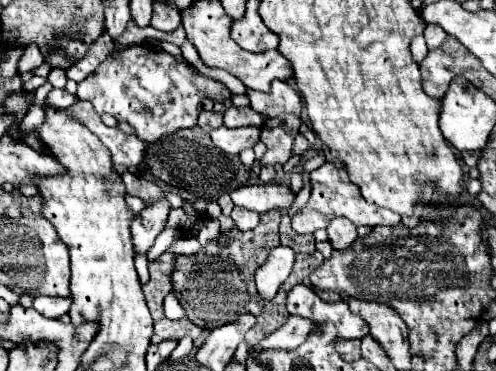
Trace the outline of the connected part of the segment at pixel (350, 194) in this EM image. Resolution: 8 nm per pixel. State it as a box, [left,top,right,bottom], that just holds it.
[291,162,401,234]

